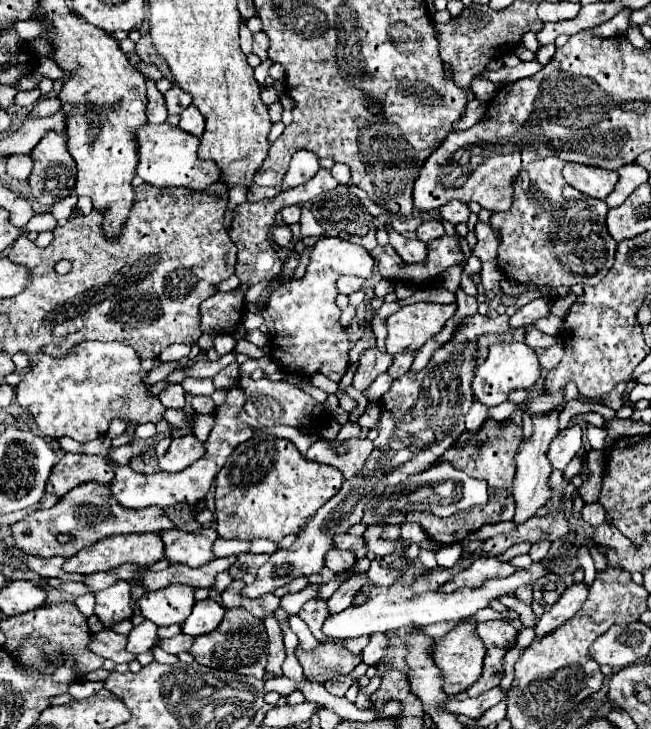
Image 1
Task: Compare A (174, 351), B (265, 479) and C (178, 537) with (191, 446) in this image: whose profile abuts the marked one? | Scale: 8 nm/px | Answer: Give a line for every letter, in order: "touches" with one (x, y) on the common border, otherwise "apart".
A: apart
B: apart
C: apart

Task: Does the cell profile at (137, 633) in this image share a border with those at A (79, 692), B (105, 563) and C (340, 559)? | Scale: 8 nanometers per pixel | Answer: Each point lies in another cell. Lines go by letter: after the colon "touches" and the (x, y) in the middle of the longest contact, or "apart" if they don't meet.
A: apart
B: apart
C: apart

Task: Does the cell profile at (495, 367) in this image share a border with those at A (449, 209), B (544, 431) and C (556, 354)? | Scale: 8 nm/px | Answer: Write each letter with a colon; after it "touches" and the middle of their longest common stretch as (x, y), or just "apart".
A: apart
B: apart
C: touches (537, 358)

